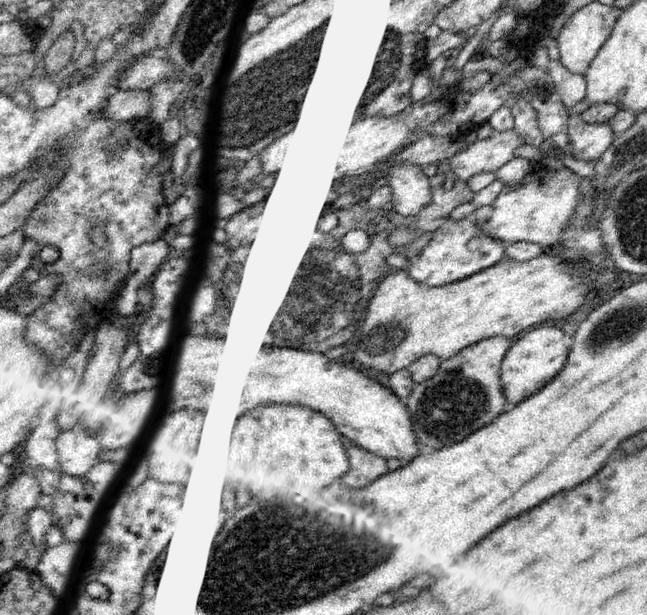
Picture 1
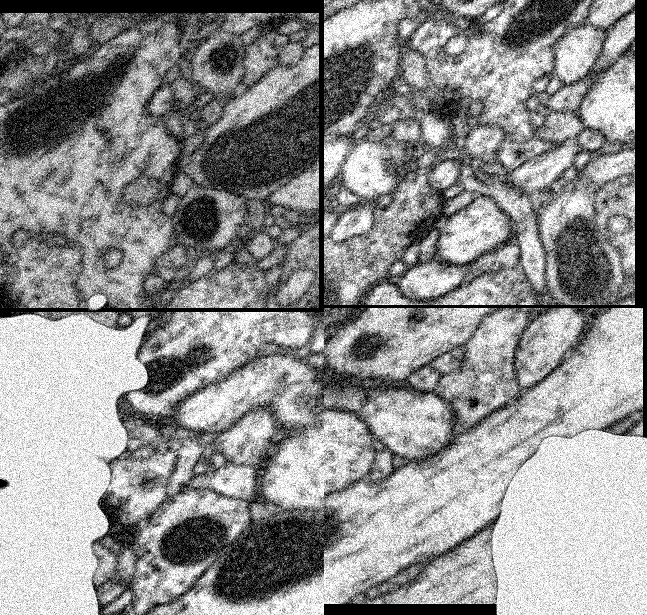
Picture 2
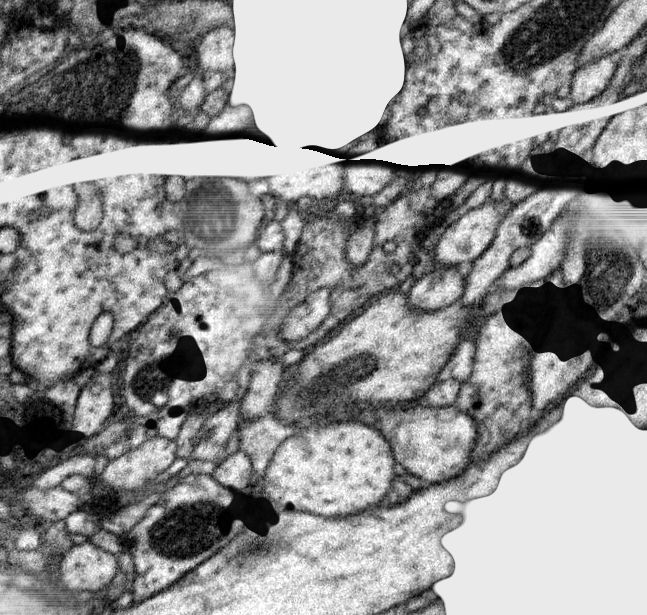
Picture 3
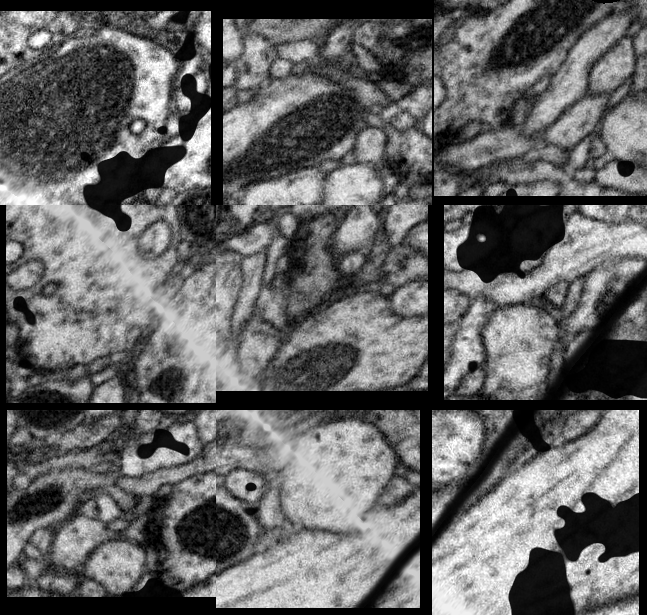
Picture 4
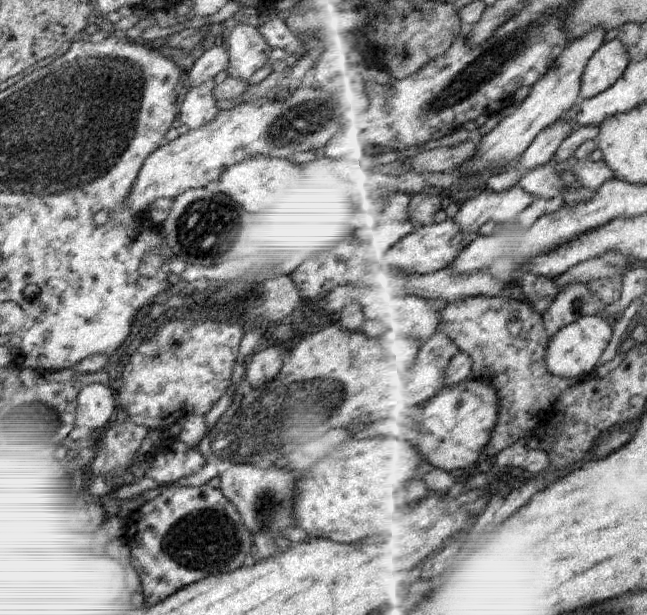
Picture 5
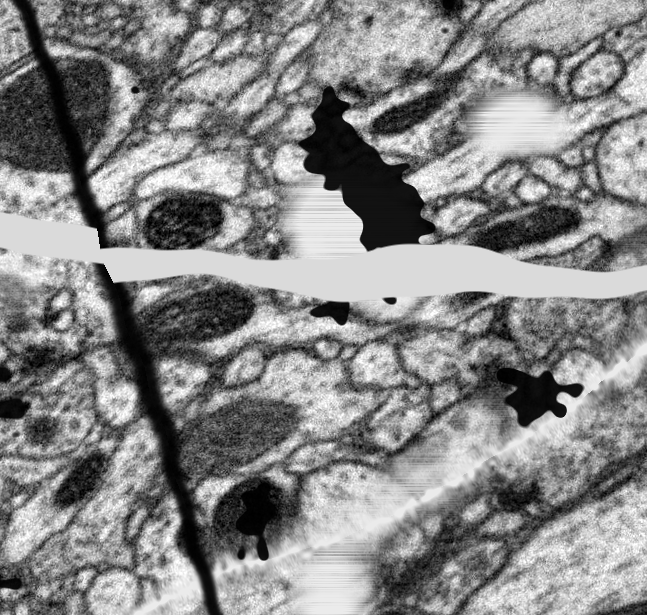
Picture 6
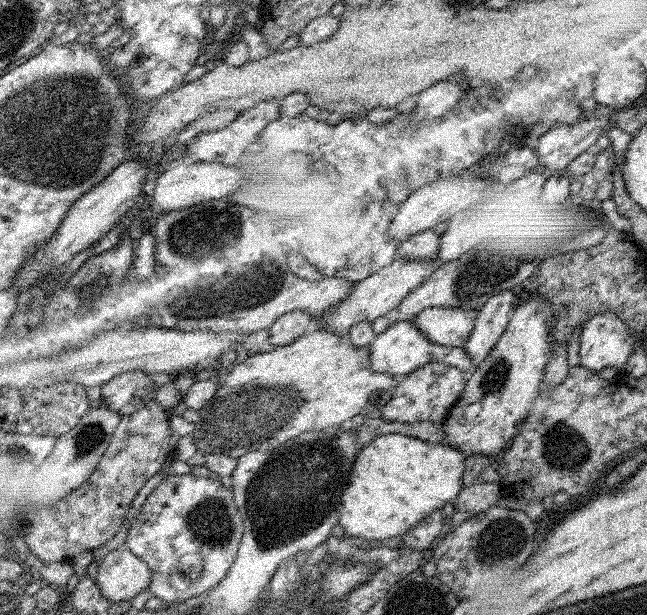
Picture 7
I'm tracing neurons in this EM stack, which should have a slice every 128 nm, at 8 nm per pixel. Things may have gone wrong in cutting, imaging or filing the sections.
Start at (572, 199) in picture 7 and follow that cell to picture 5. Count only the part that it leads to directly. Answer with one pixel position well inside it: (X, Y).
(615, 199)

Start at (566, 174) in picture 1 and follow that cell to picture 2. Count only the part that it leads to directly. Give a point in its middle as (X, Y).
(482, 229)

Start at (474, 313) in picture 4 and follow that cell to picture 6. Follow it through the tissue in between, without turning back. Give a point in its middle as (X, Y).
(406, 413)

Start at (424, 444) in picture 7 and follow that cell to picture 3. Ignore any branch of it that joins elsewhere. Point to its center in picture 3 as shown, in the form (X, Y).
(338, 468)

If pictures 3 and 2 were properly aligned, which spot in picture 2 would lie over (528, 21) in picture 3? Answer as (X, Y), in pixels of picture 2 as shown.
(519, 11)

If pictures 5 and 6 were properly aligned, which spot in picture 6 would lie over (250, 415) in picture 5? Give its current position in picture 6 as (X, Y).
(220, 430)

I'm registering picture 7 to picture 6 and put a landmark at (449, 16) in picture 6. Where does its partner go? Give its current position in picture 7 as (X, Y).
(456, 19)

